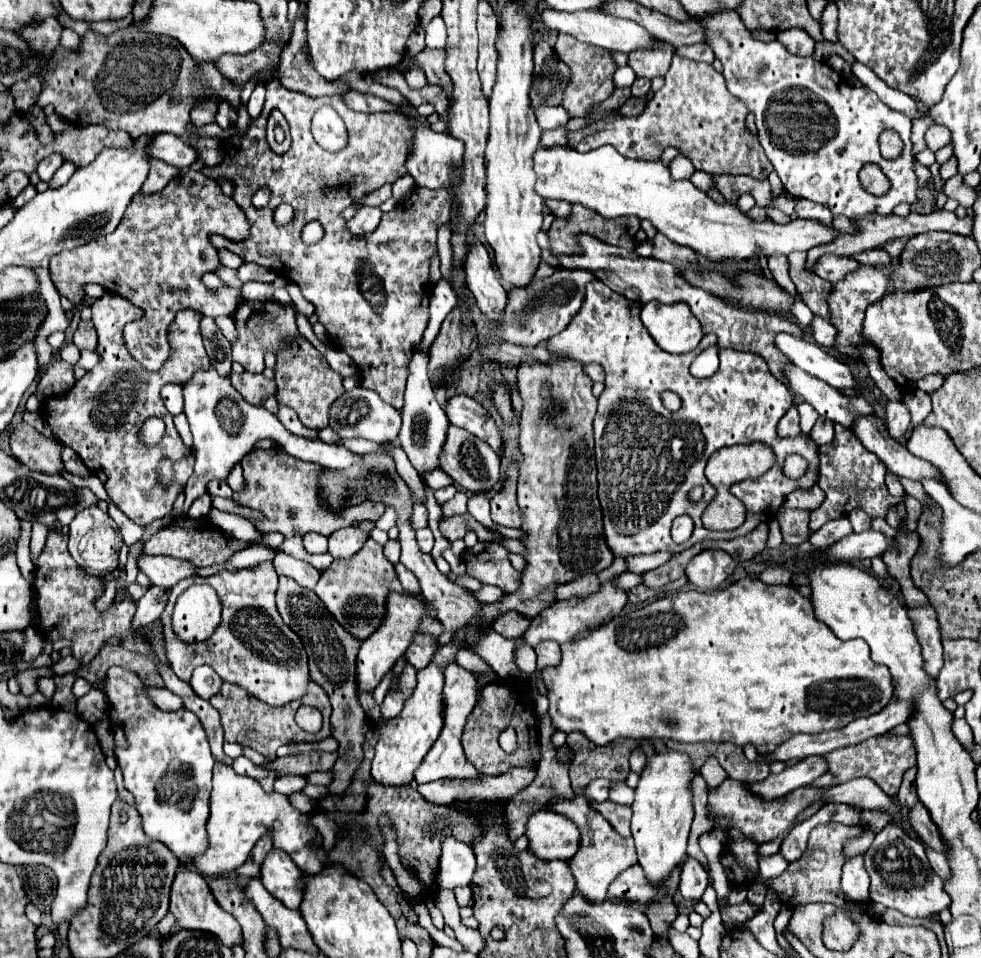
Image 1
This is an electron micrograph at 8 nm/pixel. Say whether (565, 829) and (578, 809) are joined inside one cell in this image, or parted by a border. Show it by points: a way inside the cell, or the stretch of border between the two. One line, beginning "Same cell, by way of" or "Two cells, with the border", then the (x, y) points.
Two cells, with the border (547, 810), (568, 816), (568, 819), (573, 821), (580, 830), (580, 848), (576, 856), (572, 857), (572, 860), (568, 862)

